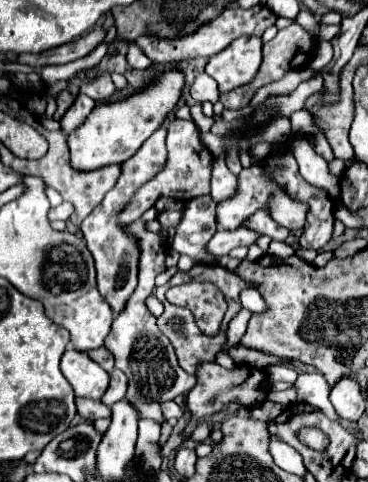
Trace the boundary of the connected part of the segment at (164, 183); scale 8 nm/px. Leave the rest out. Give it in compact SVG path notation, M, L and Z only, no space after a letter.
M174 119L170 125L168 125L168 139L166 139L166 147L168 147L168 159L166 159L166 165L164 169L154 177L150 179L148 183L142 185L142 189L138 189L130 201L126 203L126 207L120 211L118 215L118 225L120 227L128 227L132 221L140 219L142 213L146 209L150 209L156 199L160 199L162 195L168 195L168 197L174 197L178 201L190 201L194 197L200 197L200 195L210 195L210 173L212 173L212 163L214 163L214 157L212 153L200 143L200 133L196 129L194 123L190 121L180 121L180 119Z

